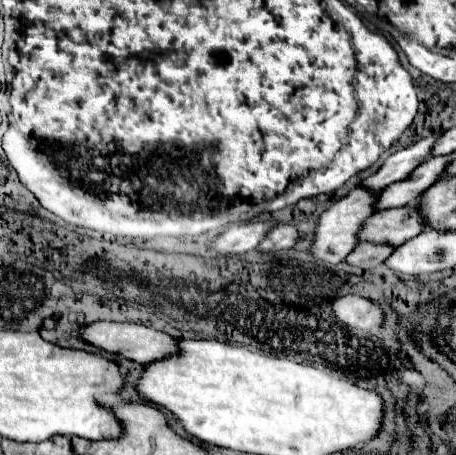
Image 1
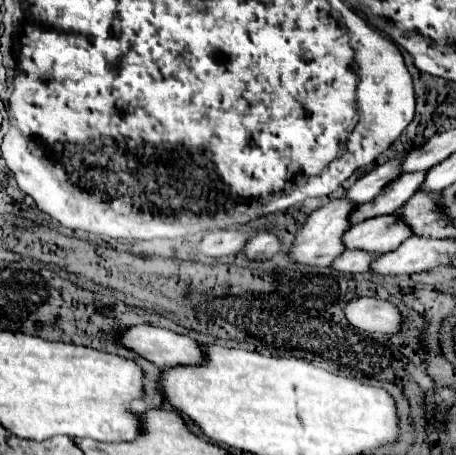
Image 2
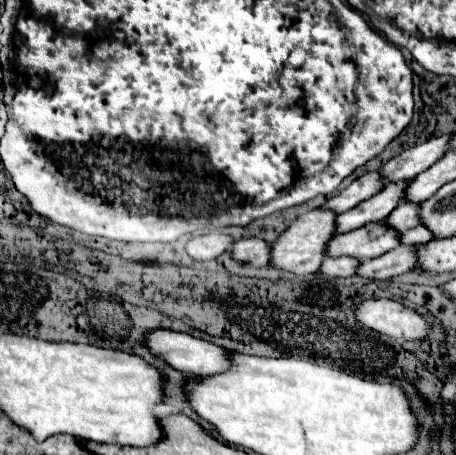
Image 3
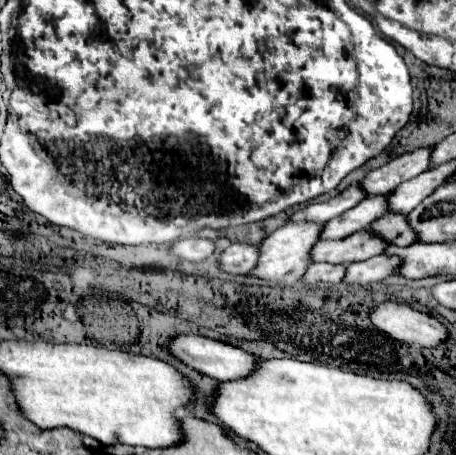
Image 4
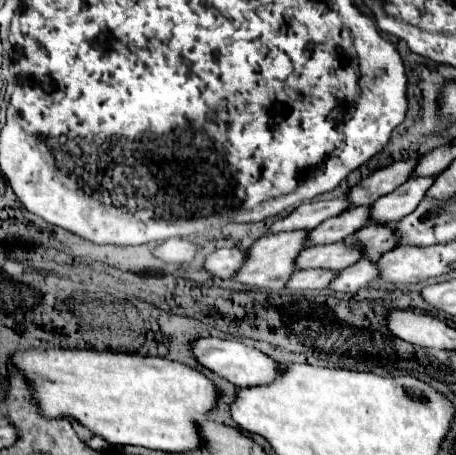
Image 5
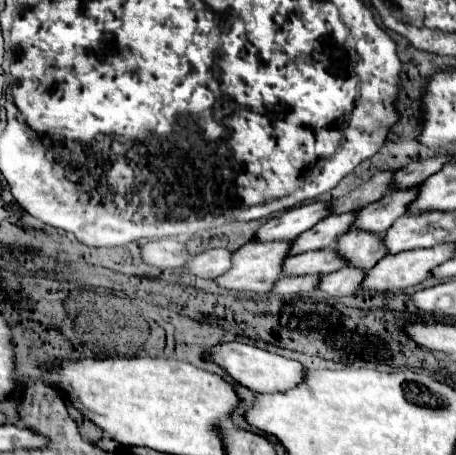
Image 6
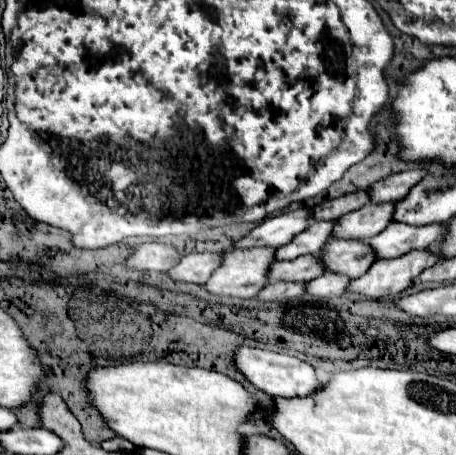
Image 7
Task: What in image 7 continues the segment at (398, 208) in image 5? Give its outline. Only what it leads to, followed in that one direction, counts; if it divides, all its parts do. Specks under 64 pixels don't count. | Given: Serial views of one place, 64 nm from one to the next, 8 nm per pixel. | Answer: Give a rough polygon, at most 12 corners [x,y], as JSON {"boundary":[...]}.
{"boundary":[[396,202],[366,204],[338,220],[334,238],[370,240],[390,222]]}

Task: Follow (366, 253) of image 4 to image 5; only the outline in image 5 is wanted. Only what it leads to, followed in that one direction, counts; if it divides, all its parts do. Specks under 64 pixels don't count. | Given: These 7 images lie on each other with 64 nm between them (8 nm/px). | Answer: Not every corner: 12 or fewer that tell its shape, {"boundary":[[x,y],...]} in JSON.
{"boundary":[[354,238],[308,246],[296,264],[344,270],[364,256]]}

